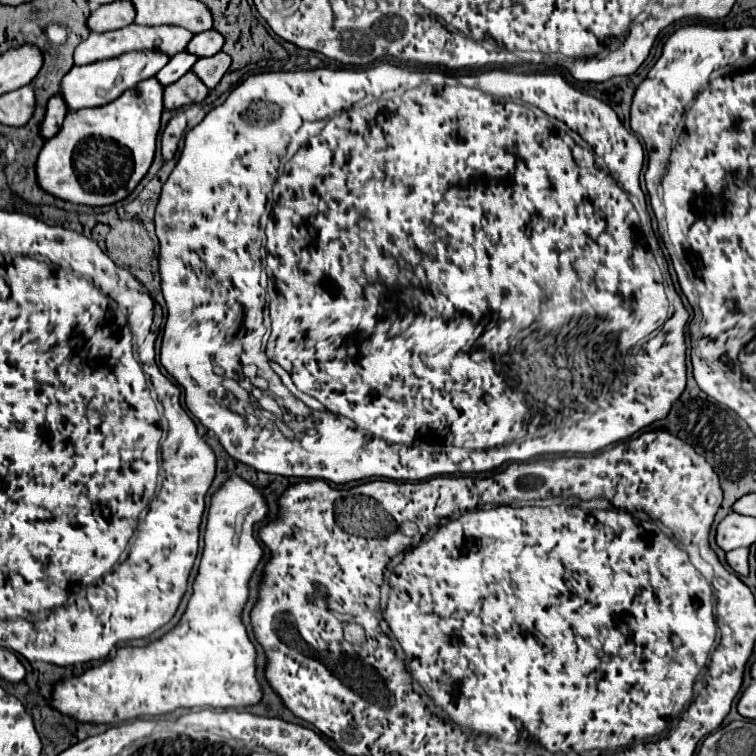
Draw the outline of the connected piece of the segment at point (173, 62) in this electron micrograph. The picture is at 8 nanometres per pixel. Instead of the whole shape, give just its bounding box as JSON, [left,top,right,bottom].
[156,50,198,86]

